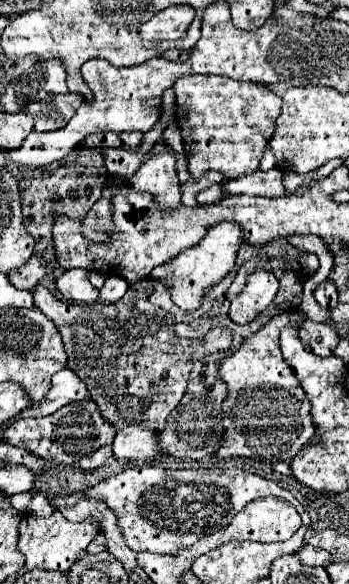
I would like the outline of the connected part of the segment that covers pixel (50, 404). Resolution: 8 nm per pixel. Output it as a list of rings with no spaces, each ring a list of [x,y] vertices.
[[[65,367],[53,375],[51,389],[47,397],[43,399],[43,403],[27,407],[19,417],[45,417],[45,415],[55,413],[57,409],[61,409],[67,403],[85,401],[85,399],[89,399],[87,385],[69,367]]]

